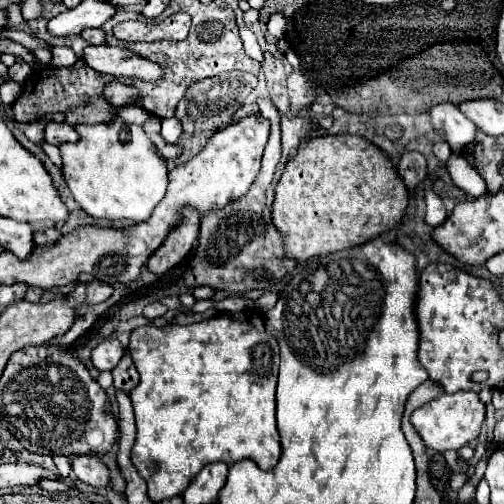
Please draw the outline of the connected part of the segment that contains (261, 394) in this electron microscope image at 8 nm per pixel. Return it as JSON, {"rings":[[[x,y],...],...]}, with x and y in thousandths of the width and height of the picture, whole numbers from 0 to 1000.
{"rings":[[[498,613],[498,617],[478,617],[478,621],[438,621],[438,625],[423,629],[423,633],[383,641],[383,645],[312,649],[312,645],[296,641],[296,645],[272,649],[260,661],[256,696],[260,696],[260,712],[268,708],[268,728],[272,728],[276,748],[280,748],[276,760],[256,776],[256,792],[268,804],[268,843],[272,843],[272,871],[268,871],[264,887],[260,887],[260,915],[272,927],[276,942],[292,954],[292,982],[296,982],[296,990],[304,998],[315,998],[323,990],[335,990],[335,986],[347,986],[347,982],[363,978],[371,970],[371,962],[379,958],[379,950],[407,923],[427,919],[427,915],[442,915],[450,923],[462,923],[470,915],[498,911],[522,935],[538,935],[550,923],[554,903],[558,903],[554,859],[550,859],[550,843],[546,843],[546,768],[550,768],[550,732],[554,732],[554,685],[550,685],[546,669],[526,661],[522,629],[518,629],[514,617]]]}

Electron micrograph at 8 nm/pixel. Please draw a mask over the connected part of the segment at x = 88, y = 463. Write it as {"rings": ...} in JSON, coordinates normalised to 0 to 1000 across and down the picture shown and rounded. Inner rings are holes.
{"rings":[[[157,903],[145,907],[145,938],[157,954],[177,958],[185,966],[216,966],[220,942],[212,923],[192,903]]]}

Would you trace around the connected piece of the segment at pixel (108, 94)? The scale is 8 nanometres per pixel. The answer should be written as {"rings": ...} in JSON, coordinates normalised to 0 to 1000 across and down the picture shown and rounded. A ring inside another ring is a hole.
{"rings":[[[232,157],[208,169],[204,192],[224,208],[264,208],[268,204],[268,185],[260,177],[252,177],[252,169],[244,169]]]}

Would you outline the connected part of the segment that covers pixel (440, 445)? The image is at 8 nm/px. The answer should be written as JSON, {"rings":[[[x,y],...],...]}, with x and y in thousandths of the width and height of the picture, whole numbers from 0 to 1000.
{"rings":[[[907,776],[899,784],[879,780],[867,792],[851,796],[847,804],[831,808],[815,823],[815,839],[823,855],[835,863],[839,879],[871,899],[883,899],[891,891],[911,895],[919,883],[942,875],[950,867],[958,835],[962,835],[962,804],[950,796],[950,784],[942,776]]]}

